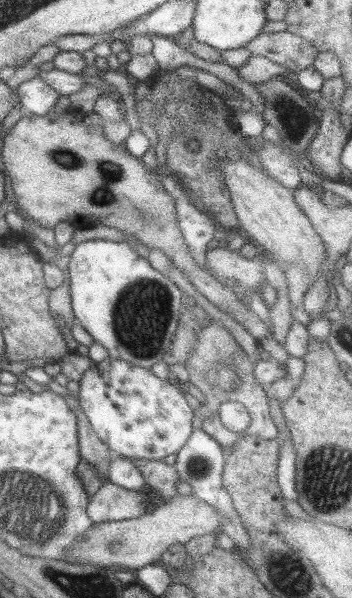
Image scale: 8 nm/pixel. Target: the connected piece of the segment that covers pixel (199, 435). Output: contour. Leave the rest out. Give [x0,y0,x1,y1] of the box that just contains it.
[174,428,251,555]

